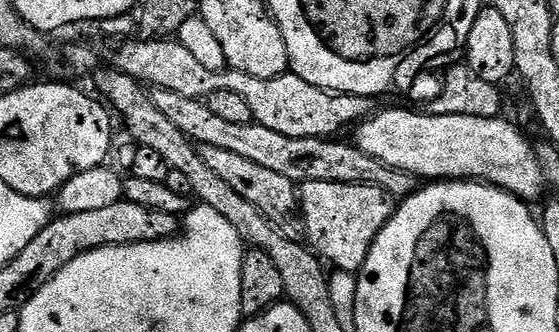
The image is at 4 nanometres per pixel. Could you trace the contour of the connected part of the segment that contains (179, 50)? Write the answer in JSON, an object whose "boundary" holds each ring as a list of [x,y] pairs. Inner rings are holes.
{"boundary":[[[128,38],[123,41],[115,67],[152,88],[174,90],[185,98],[204,100],[214,90],[234,90],[242,94],[250,105],[255,123],[267,126],[286,138],[336,138],[343,128],[351,129],[377,111],[377,101],[371,96],[355,96],[345,92],[327,92],[325,88],[310,86],[306,78],[289,70],[278,78],[254,78],[254,74],[228,68],[223,72],[211,72],[190,55],[190,50],[176,38]]]}

